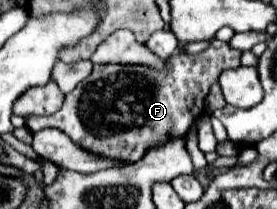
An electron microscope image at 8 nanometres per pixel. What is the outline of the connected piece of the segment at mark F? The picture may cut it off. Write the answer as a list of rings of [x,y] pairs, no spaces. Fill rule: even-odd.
[[[211,39],[209,47],[197,55],[175,51],[163,69],[147,65],[93,65],[93,73],[65,95],[65,103],[57,113],[47,117],[31,115],[25,119],[25,125],[33,133],[54,127],[87,151],[111,155],[119,161],[139,161],[167,137],[183,137],[189,131],[205,111],[209,87],[217,83],[225,69],[241,65],[241,53],[229,43]]]

